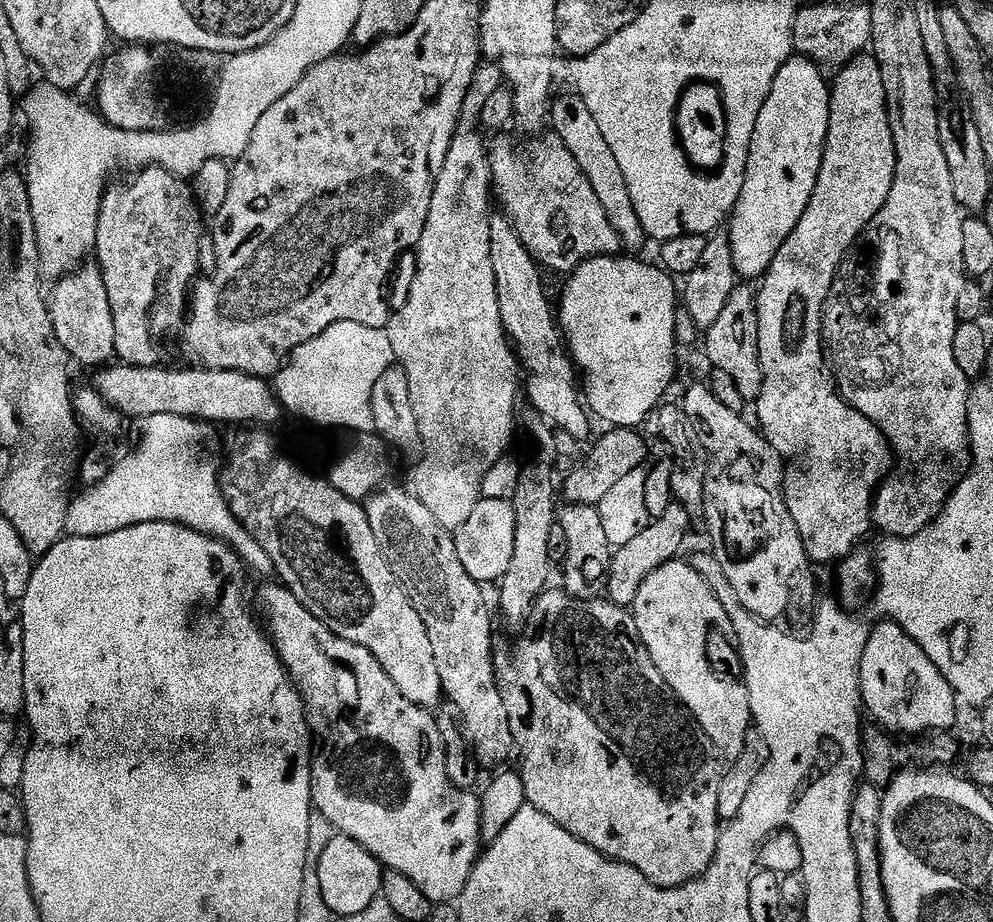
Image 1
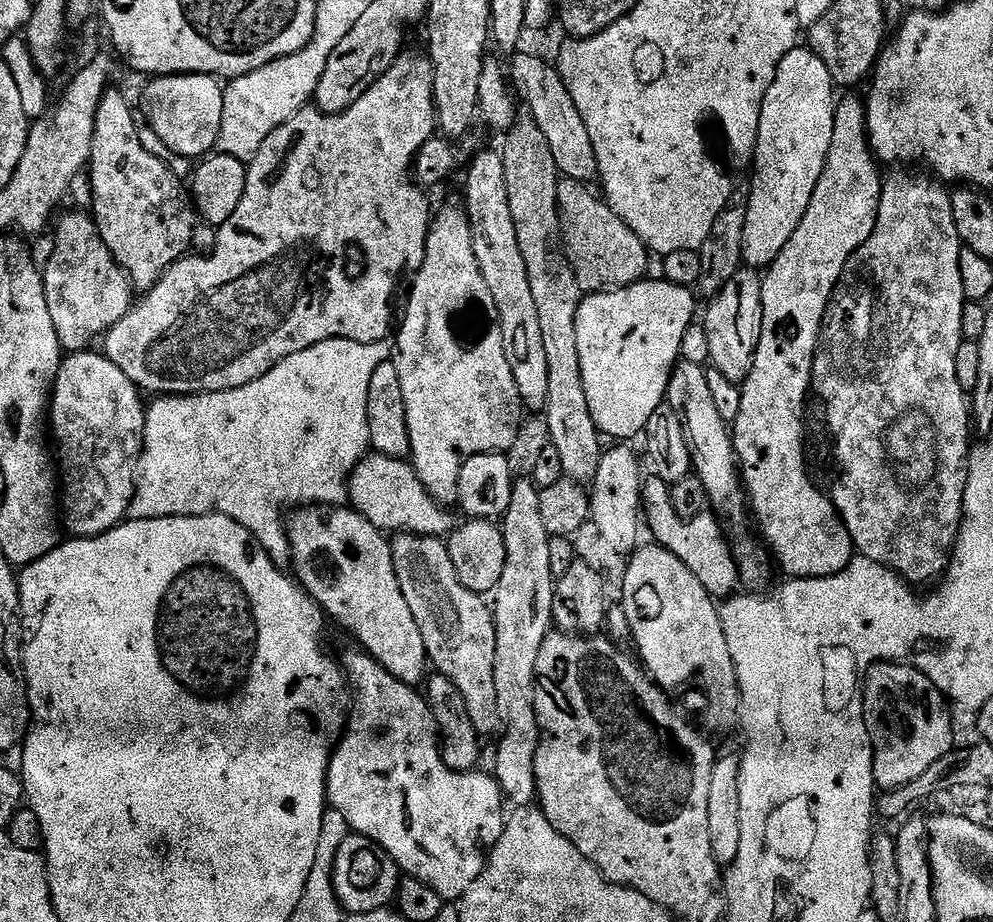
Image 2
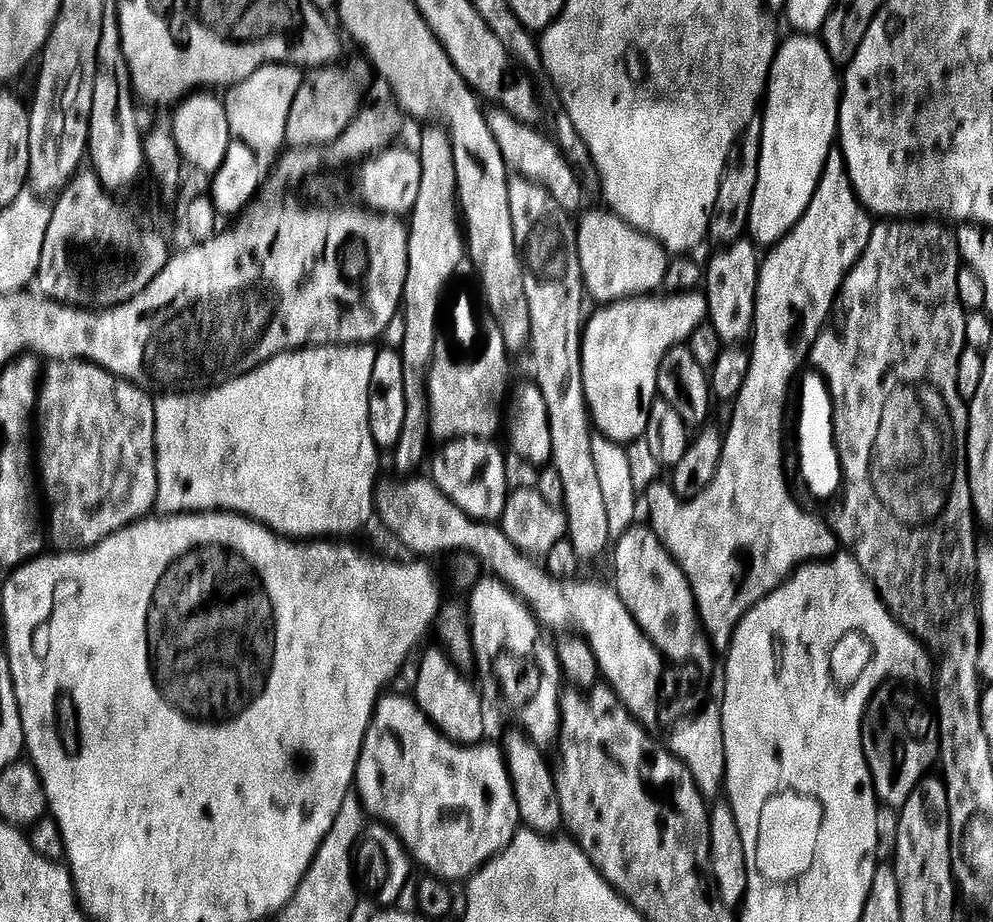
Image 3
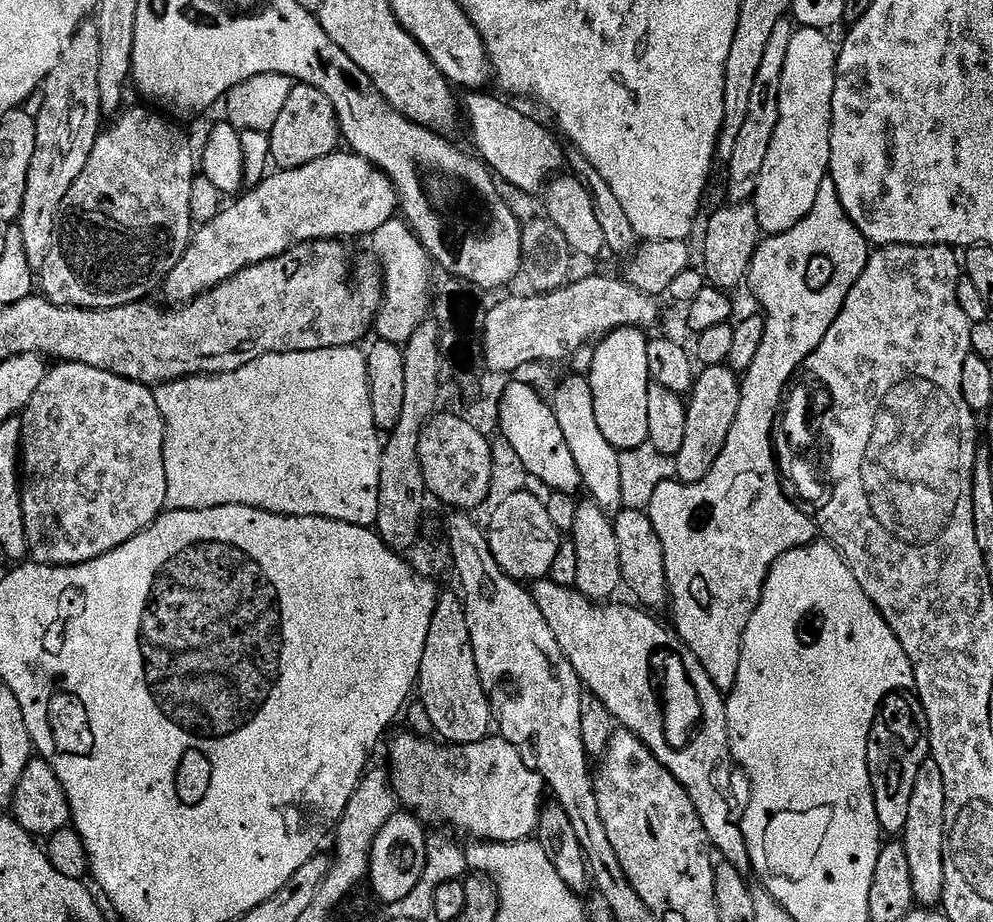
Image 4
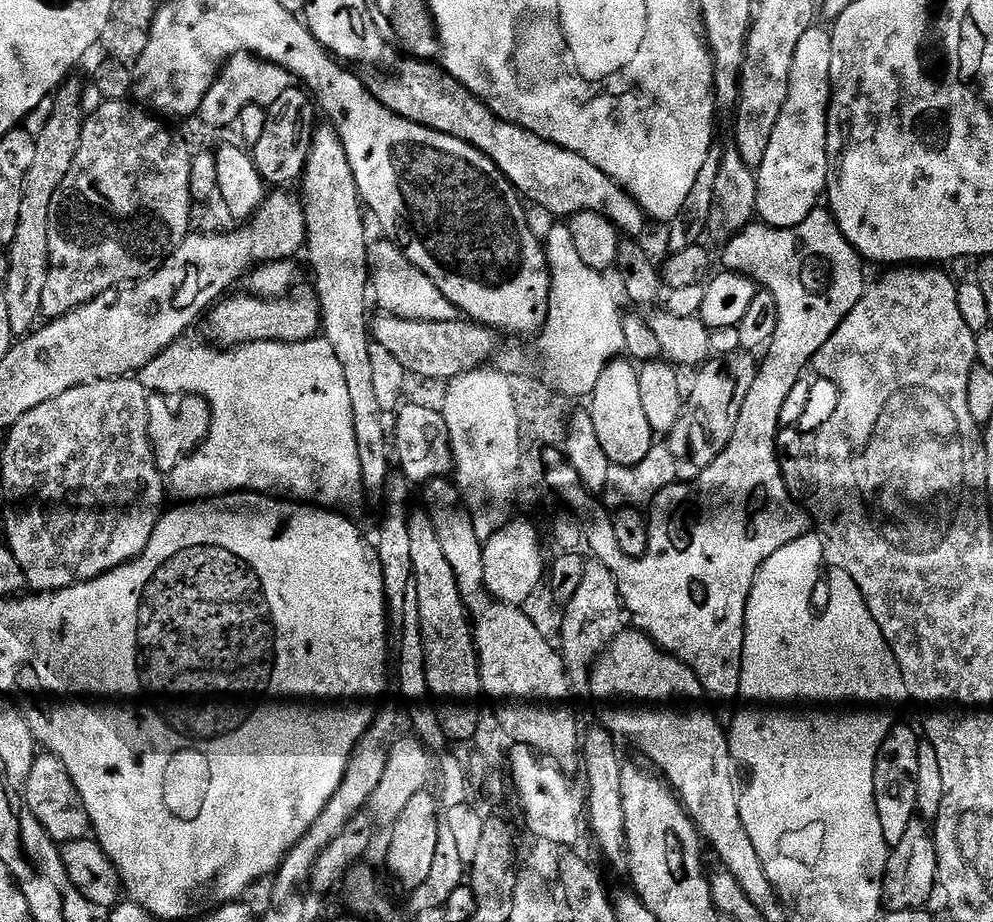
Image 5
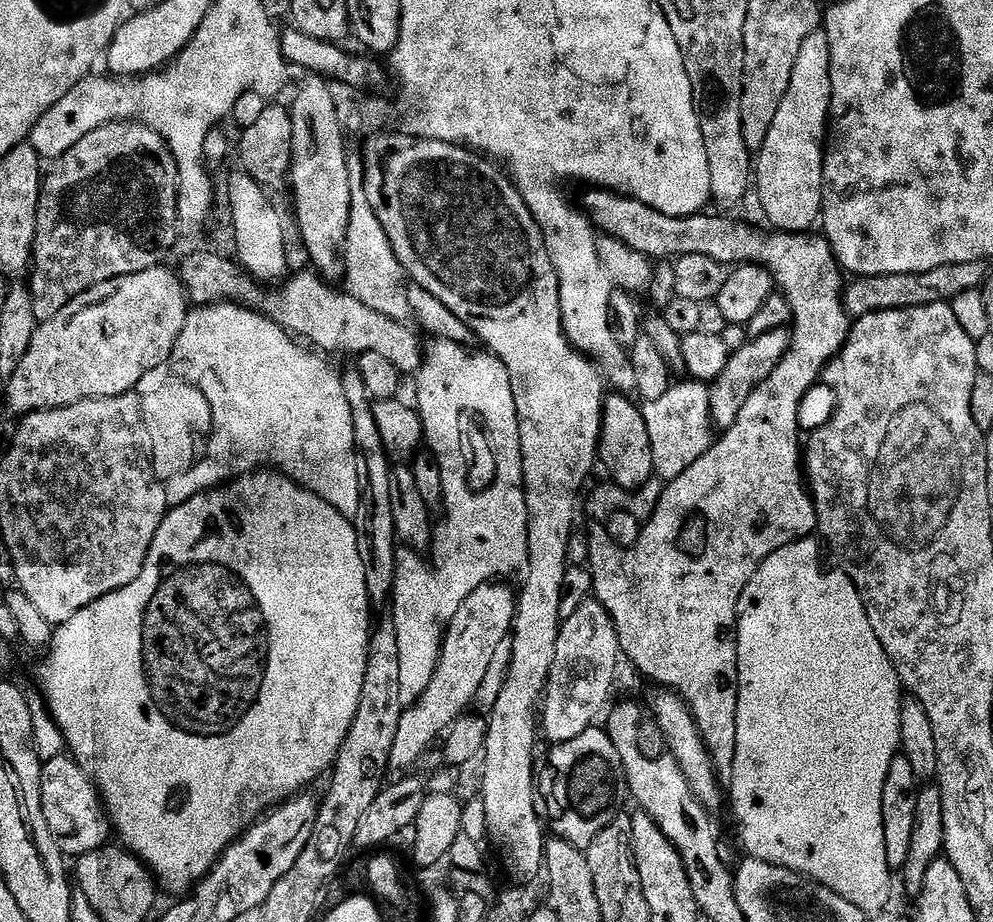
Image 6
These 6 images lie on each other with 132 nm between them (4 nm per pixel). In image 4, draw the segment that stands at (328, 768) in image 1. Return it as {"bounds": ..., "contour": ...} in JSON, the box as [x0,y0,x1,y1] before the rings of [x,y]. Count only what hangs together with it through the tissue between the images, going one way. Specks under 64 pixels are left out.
{"bounds":[390,734,546,844],"contour":[[[419,734],[400,736],[392,744],[390,775],[397,801],[421,821],[445,820],[445,825],[453,829],[465,828],[477,841],[493,844],[529,839],[538,826],[542,801],[545,799],[543,796],[546,796],[542,777],[530,770],[526,762],[522,762],[522,754],[518,754],[514,745],[496,734],[473,744],[437,742],[432,738],[424,739]]]}

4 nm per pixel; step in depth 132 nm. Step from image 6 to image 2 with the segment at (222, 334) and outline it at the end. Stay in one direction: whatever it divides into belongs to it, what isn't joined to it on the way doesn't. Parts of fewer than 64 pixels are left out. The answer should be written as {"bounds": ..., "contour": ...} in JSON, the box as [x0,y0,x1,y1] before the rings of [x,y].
{"bounds":[128,339,393,561],"contour":[[[337,339],[322,341],[278,362],[265,376],[257,378],[248,385],[221,392],[205,392],[203,395],[161,395],[153,399],[153,404],[149,403],[146,408],[144,452],[140,455],[140,465],[136,471],[136,492],[132,496],[132,505],[128,507],[128,516],[134,520],[157,520],[171,516],[211,516],[213,514],[225,516],[246,526],[253,540],[264,547],[271,560],[287,561],[290,549],[284,511],[287,508],[296,510],[301,506],[340,506],[348,500],[348,478],[372,446],[368,420],[370,378],[374,378],[374,370],[378,370],[378,366],[389,363],[393,352],[393,345],[388,340],[379,340],[373,344]]]}

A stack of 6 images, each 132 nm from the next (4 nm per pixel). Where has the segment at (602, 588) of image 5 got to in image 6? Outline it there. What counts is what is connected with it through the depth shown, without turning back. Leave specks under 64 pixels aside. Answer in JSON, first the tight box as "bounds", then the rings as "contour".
{"bounds":[542,598,622,745],"contour":[[[590,598],[570,618],[562,621],[558,634],[558,650],[554,650],[554,666],[548,675],[548,687],[542,697],[542,736],[548,739],[549,745],[561,744],[570,738],[578,738],[588,728],[597,723],[596,720],[609,707],[608,699],[612,696],[612,687],[616,684],[616,667],[622,661],[620,639],[610,614],[599,600]]]}

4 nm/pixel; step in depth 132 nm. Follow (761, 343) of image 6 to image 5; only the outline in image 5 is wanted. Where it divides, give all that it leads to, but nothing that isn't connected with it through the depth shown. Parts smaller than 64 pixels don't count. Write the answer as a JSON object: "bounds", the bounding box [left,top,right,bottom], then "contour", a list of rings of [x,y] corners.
{"bounds":[686,350,758,469],"contour":[[[743,350],[724,352],[713,355],[708,363],[695,373],[696,381],[692,384],[692,392],[686,396],[686,425],[689,428],[690,460],[696,463],[697,469],[710,466],[726,446],[730,446],[730,438],[734,438],[738,426],[738,414],[742,414],[742,402],[746,394],[750,394],[750,386],[754,386],[754,378],[758,360],[753,353]]]}

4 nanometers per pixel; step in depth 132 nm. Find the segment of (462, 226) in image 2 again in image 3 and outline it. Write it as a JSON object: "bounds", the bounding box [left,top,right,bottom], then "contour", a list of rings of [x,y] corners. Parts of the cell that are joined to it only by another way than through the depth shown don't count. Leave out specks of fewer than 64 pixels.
{"bounds":[428,345,510,442],"contour":[[[505,345],[500,347],[500,352],[484,352],[484,360],[468,360],[468,364],[452,364],[452,360],[448,360],[448,352],[434,354],[432,369],[428,372],[428,418],[430,432],[435,439],[437,436],[440,442],[447,442],[466,436],[492,438],[499,428],[501,431],[502,413],[505,411],[506,397],[510,392],[508,359],[510,353]]]}

